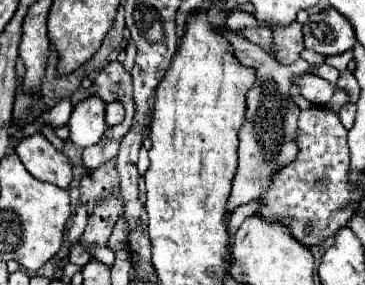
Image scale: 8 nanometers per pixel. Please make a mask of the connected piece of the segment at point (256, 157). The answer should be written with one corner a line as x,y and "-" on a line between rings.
227,31
227,37
233,43
237,57
241,57
241,63
257,69
257,81
247,93
245,125
239,131
239,167
229,197
229,211
233,211
243,203
259,199
269,189
279,169
283,169
297,157
297,117
301,115
301,109
293,103
289,89
298,74
304,74
307,70
312,73
313,68
303,59
295,61
293,65
283,65
261,47
249,43
245,37
237,33
231,35
231,31

